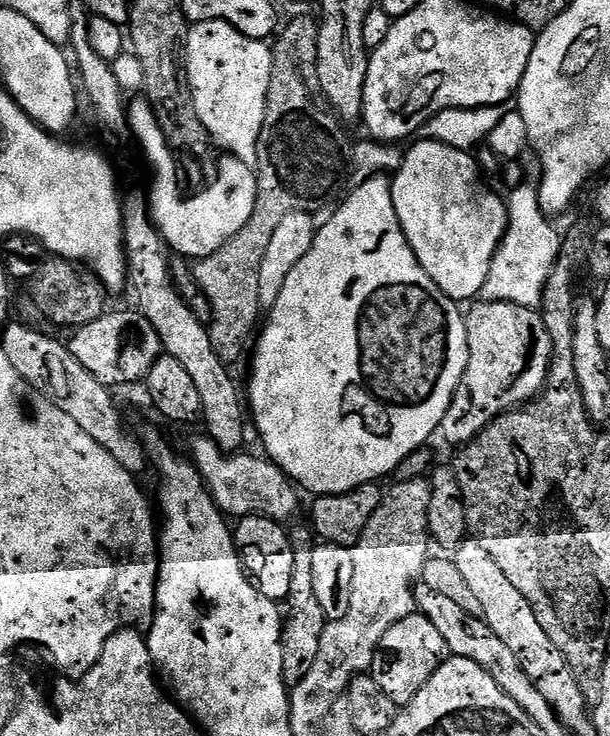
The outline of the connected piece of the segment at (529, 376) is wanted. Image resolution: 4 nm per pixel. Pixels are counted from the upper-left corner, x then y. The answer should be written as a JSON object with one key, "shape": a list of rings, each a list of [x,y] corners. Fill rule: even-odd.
{"shape":[[[497,300],[476,302],[469,308],[472,309],[467,309],[464,318],[468,339],[466,370],[438,429],[445,442],[455,446],[469,444],[494,417],[501,416],[521,401],[527,402],[539,396],[544,391],[552,365],[550,334],[537,309]],[[519,376],[521,397],[516,392],[508,392]]]}

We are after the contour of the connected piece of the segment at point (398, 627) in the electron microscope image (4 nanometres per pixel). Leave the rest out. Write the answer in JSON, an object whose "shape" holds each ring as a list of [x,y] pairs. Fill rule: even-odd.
{"shape":[[[413,614],[402,618],[402,622],[394,622],[394,626],[390,626],[386,634],[382,634],[382,642],[376,647],[370,674],[378,682],[378,686],[382,686],[382,690],[386,690],[390,698],[394,698],[397,706],[403,706],[416,697],[418,690],[422,690],[426,682],[430,682],[445,659],[444,639],[442,634],[438,634],[434,622],[430,622],[430,618],[425,616]]]}

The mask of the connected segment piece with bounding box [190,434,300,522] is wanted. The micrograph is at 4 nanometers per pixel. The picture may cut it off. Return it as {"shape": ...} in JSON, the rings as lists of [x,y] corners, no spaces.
{"shape":[[[199,435],[192,440],[190,459],[204,479],[213,502],[217,504],[225,517],[269,516],[272,520],[288,522],[288,519],[295,514],[300,500],[296,497],[297,489],[293,481],[288,479],[288,475],[277,464],[263,455],[260,457],[225,454],[208,435]]]}

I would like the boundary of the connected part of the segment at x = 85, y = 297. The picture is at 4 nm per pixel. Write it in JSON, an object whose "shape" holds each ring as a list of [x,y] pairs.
{"shape":[[[45,259],[42,270],[38,270],[38,274],[34,274],[34,278],[27,281],[26,288],[33,306],[50,323],[57,324],[60,328],[68,328],[67,330],[81,328],[97,320],[106,311],[104,283],[90,269],[77,267],[71,260]]]}

